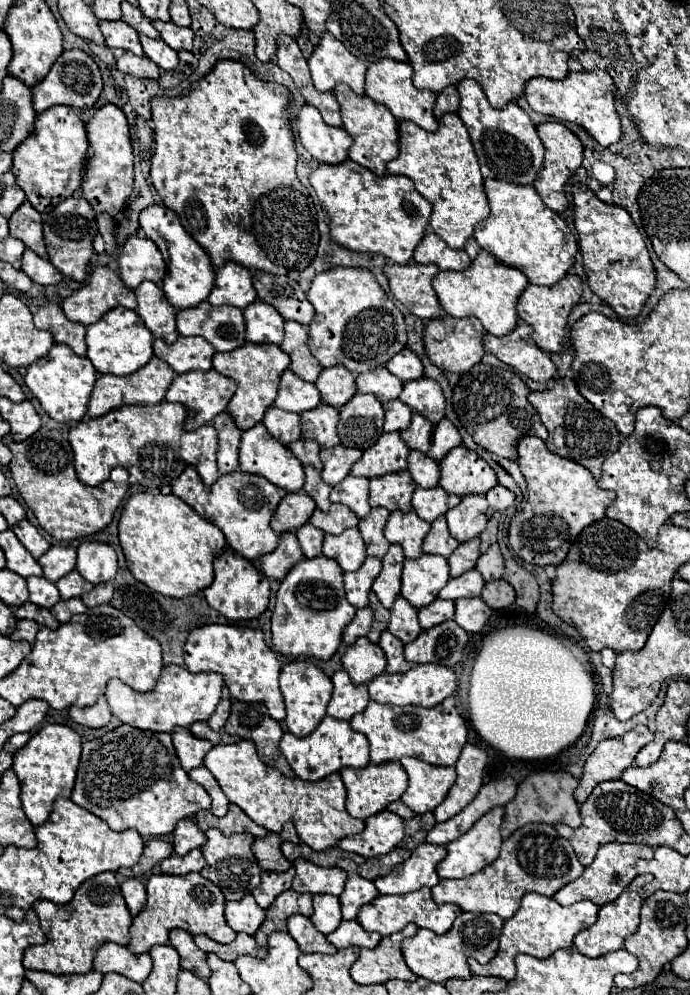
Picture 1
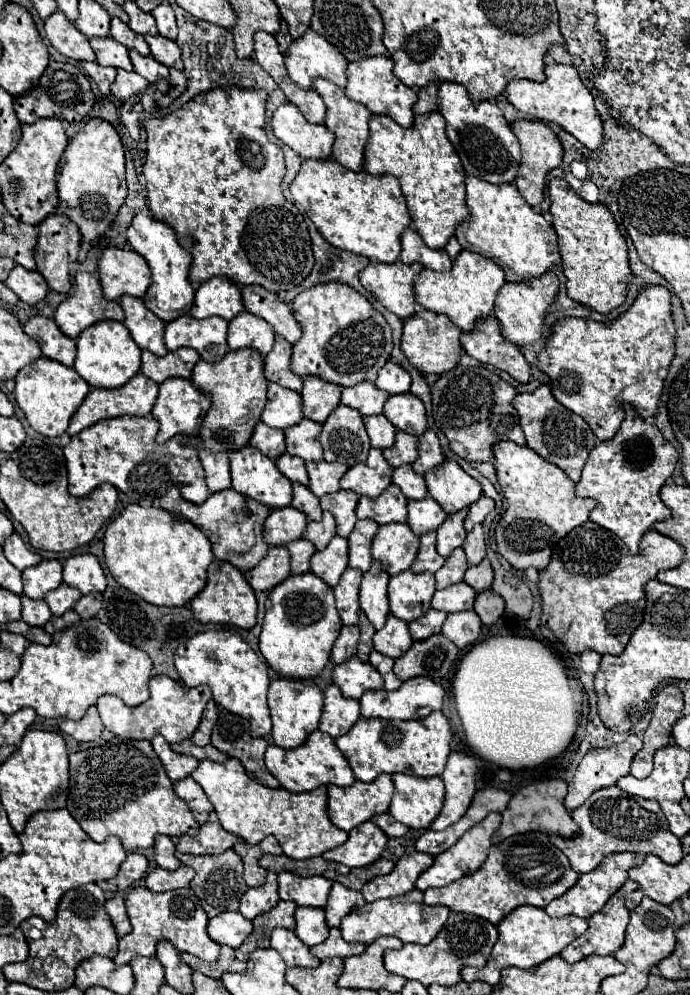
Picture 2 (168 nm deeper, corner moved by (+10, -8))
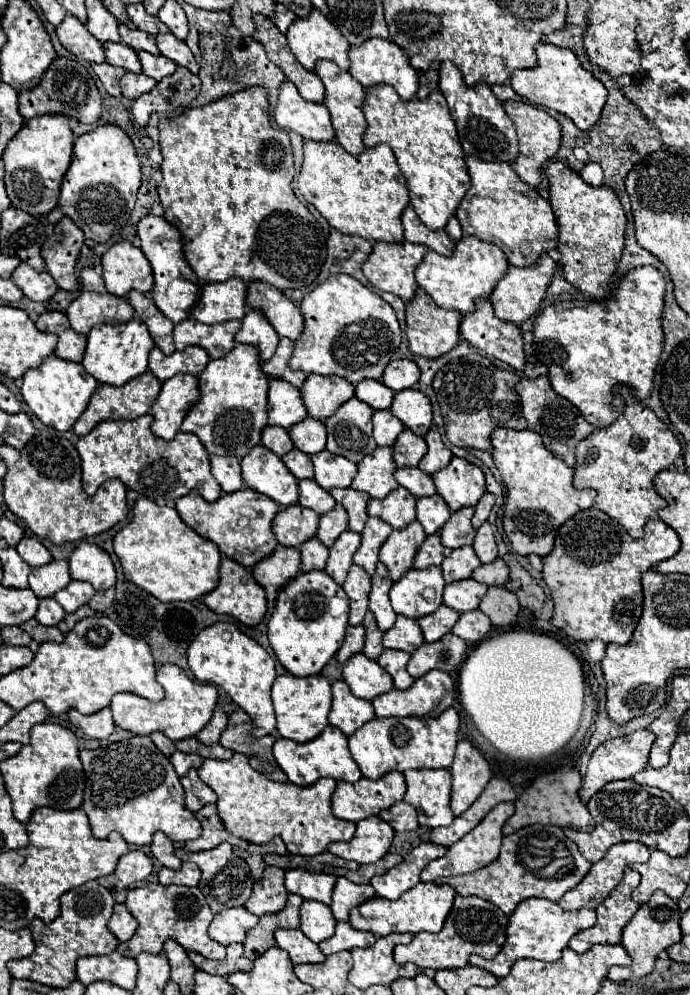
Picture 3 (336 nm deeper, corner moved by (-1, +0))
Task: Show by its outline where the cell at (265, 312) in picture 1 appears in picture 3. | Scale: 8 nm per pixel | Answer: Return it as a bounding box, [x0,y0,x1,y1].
[236,309,280,361]

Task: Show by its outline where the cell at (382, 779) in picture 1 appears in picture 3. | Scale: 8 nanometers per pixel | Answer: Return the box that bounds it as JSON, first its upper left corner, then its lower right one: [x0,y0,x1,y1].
[332,771,406,821]

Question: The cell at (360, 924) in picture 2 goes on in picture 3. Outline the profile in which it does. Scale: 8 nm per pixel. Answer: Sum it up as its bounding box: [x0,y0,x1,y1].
[350,883,456,937]

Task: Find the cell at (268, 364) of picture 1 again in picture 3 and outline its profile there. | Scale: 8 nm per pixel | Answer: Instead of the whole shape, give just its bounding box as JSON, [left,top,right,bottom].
[180,343,268,459]

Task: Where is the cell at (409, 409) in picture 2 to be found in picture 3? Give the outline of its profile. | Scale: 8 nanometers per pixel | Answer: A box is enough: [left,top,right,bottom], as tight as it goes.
[390,389,432,435]

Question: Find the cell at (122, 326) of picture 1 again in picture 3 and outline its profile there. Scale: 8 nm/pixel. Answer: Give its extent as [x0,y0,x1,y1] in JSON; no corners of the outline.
[82,317,154,387]

